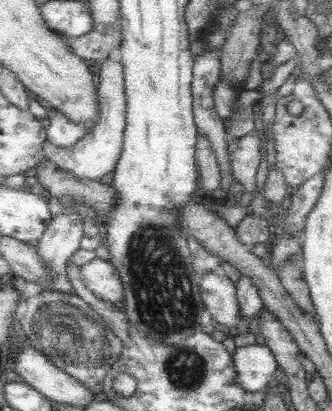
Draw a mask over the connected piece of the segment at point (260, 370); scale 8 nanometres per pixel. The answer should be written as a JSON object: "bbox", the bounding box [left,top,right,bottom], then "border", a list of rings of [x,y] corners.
{"bbox":[232,345,278,393],"border":[[[266,345],[236,347],[232,361],[236,379],[248,393],[266,389],[274,381],[274,371],[278,369],[276,359]]]}

